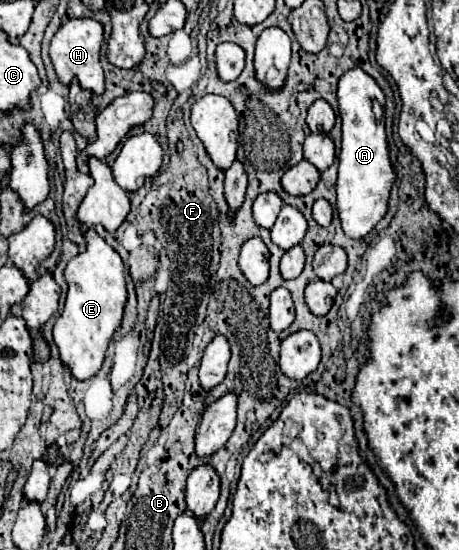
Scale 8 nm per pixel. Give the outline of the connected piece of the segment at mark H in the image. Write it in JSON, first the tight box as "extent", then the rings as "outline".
{"extent":[50,19,104,95],"outline":[[[70,19],[64,23],[50,41],[50,61],[62,85],[70,85],[76,77],[82,89],[92,91],[94,95],[104,93],[104,73],[100,65],[100,45],[104,41],[104,27],[94,19]]]}

